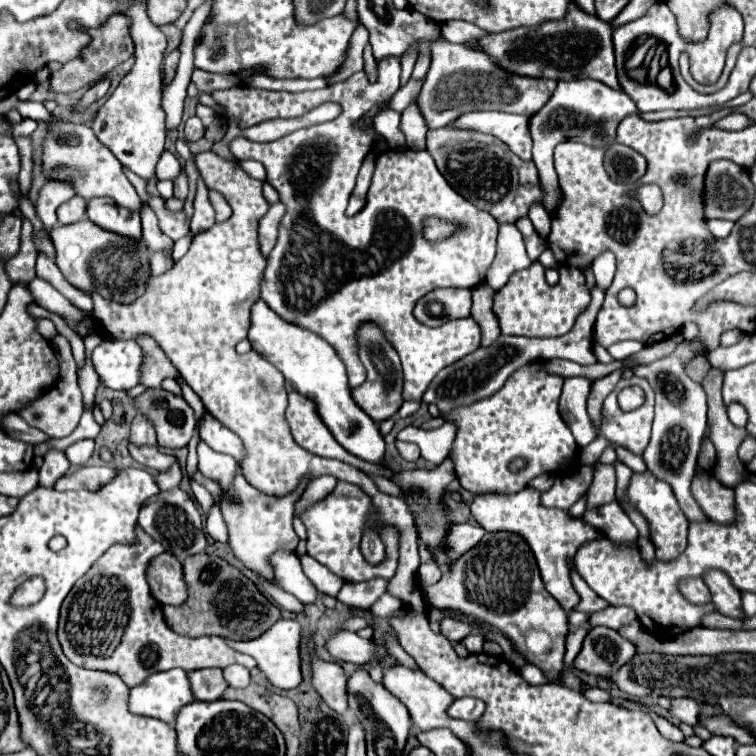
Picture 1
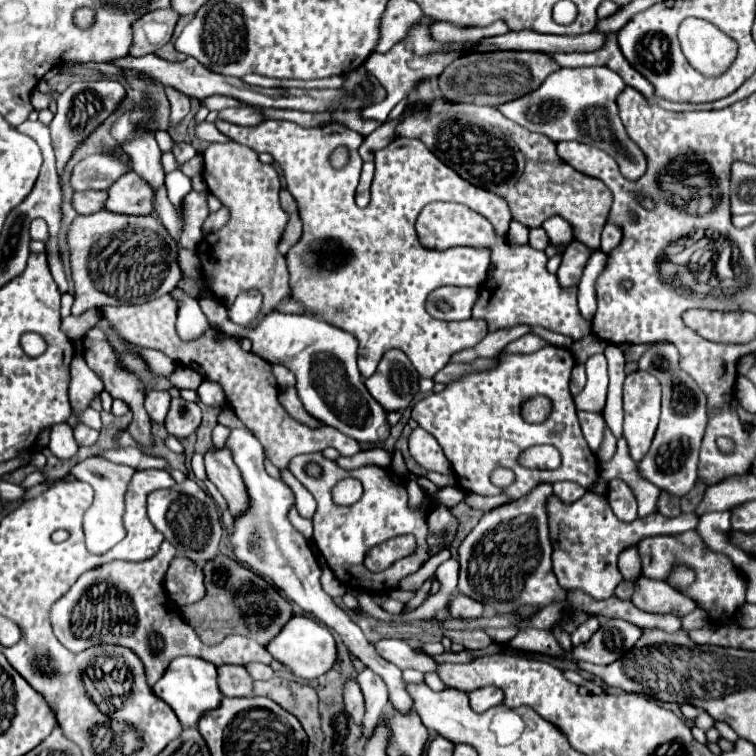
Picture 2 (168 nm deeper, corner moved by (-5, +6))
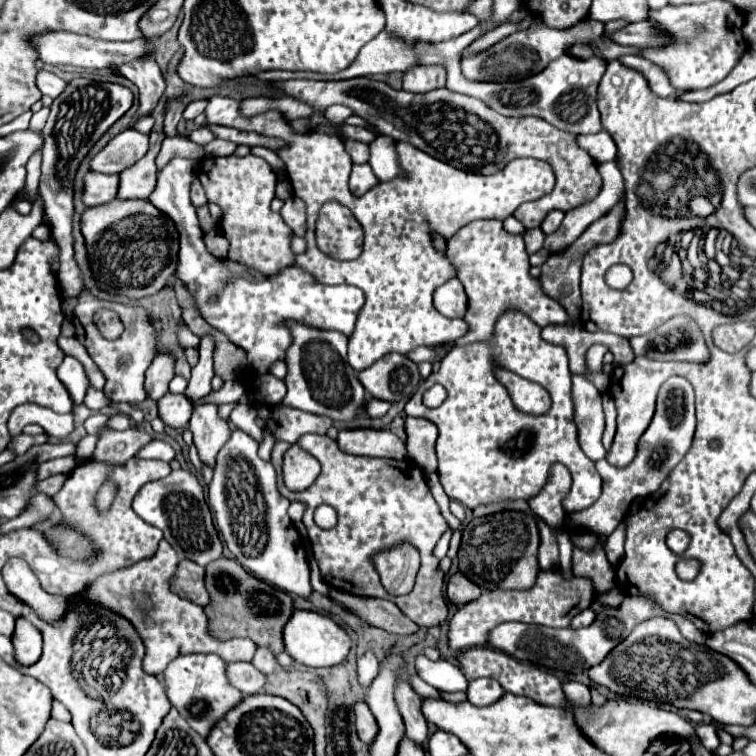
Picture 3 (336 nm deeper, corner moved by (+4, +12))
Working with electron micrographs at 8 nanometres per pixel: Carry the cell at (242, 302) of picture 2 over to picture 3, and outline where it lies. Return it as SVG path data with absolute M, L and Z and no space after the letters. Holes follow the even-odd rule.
M174 156L160 172L158 172L158 184L156 190L150 194L150 202L160 210L166 212L174 222L176 228L180 232L180 252L178 252L178 268L176 268L176 276L186 284L188 292L192 294L194 302L198 304L198 312L200 316L214 328L226 332L226 336L240 346L246 354L248 354L248 368L254 376L262 376L268 374L270 366L278 360L286 358L286 350L292 344L292 334L286 328L288 320L294 320L298 324L306 324L310 328L316 330L336 330L342 332L344 336L352 336L354 332L354 324L358 318L360 308L364 306L364 292L356 286L326 286L314 280L314 276L306 270L302 270L300 266L288 266L284 270L280 270L274 276L264 276L262 272L248 268L248 266L238 266L230 260L222 260L212 256L206 250L204 244L204 234L200 228L200 222L196 218L196 210L190 202L190 184L194 180L196 174L196 162L190 158L182 158L182 156Z

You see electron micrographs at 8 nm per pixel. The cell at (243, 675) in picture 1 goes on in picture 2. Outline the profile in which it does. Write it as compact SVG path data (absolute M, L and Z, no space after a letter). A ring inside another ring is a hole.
M249 662L249 664L245 664L245 670L251 674L253 680L267 680L267 678L271 678L271 676L275 674L269 666L265 666L265 664L257 664L257 662Z

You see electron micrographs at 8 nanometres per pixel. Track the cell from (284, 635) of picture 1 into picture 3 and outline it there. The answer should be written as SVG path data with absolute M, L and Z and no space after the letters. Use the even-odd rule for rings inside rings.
M296 610L284 628L284 644L286 644L286 652L298 664L328 668L328 666L336 666L346 660L346 656L352 648L352 638L330 616L312 612L312 610Z

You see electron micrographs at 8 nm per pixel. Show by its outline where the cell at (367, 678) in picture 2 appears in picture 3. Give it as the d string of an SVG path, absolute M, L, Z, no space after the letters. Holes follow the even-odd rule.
M368 650L366 654L362 654L358 658L358 678L360 678L362 686L370 686L370 682L376 678L378 670L380 670L380 662L372 650Z

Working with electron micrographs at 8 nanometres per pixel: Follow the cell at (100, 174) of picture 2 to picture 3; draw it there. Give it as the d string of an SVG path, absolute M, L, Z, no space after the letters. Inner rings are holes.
M128 128L120 132L116 138L112 138L106 144L106 148L100 154L96 154L90 166L96 172L116 174L136 164L146 152L148 152L148 134Z

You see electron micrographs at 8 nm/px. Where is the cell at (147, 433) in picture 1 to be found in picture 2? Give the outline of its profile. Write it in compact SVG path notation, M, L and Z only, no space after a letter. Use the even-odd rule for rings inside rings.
M153 390L145 396L145 410L147 410L151 422L163 424L165 414L169 410L169 400L171 400L171 396L167 392L161 392L161 390Z

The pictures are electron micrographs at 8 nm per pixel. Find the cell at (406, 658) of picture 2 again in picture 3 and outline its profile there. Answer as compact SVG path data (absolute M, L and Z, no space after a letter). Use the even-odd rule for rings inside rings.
M418 656L416 672L426 684L434 686L436 690L444 690L444 692L466 692L468 690L468 680L464 672L452 662L446 662L446 660L432 662L426 656Z

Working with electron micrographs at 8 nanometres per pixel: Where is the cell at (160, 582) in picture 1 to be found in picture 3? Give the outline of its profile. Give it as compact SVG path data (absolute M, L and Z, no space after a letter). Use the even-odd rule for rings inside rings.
M182 560L182 564L178 566L178 574L172 582L172 590L198 606L206 606L210 602L210 594L204 586L204 568L190 560Z

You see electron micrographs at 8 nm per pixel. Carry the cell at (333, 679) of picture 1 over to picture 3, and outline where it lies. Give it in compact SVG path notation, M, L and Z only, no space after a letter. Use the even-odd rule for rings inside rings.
M364 702L354 704L354 712L356 712L356 730L358 730L358 736L366 744L372 744L376 740L376 734L378 734L378 722L376 722L374 714L370 712L370 708Z

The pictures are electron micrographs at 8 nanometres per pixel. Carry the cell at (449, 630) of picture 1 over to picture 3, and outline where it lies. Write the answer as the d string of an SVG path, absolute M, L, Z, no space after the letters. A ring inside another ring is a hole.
M456 572L448 578L448 584L446 584L446 592L448 592L448 600L454 604L454 606L462 606L470 600L476 600L480 596L480 586L474 584L472 580L468 580L462 572Z

